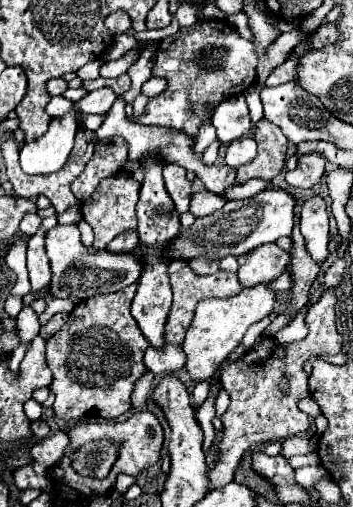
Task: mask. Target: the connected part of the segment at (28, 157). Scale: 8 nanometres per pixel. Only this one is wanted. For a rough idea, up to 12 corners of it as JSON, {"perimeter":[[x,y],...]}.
{"perimeter":[[75,116],[49,130],[21,148],[25,174],[51,174],[67,164]]}

